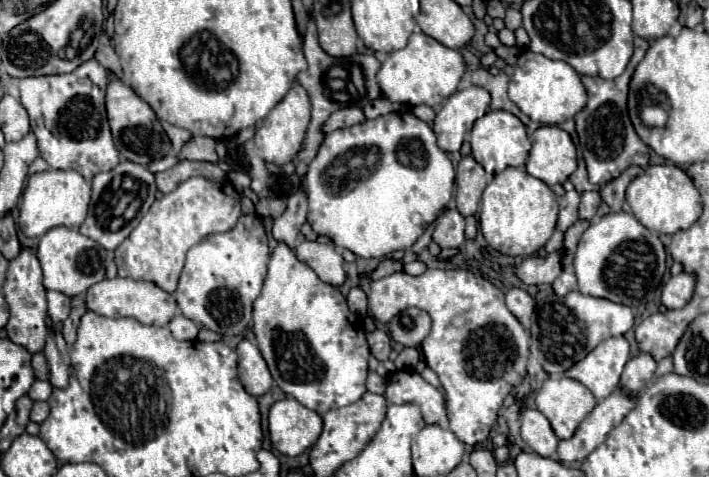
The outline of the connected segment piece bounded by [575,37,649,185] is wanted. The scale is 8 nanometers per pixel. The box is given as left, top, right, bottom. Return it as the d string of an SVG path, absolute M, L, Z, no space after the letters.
M635 37L635 53L623 71L623 75L607 81L601 77L581 77L583 85L587 89L587 105L575 115L579 145L583 151L583 159L587 163L589 181L595 185L605 185L607 181L619 177L627 167L639 165L647 167L649 163L649 147L639 139L635 133L629 113L627 113L627 93L629 93L629 81L633 77L635 67L643 59L645 51L649 49L649 41Z

